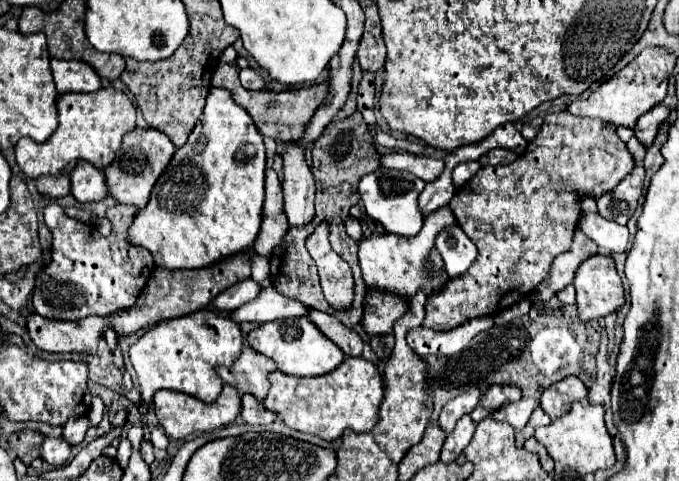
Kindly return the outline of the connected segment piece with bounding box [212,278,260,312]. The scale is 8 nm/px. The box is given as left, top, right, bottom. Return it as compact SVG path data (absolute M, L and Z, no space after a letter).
M248 278L240 284L234 284L232 288L228 288L228 292L222 292L220 296L216 296L212 306L218 312L232 312L232 310L238 310L240 306L244 306L248 300L256 298L256 292L260 292L260 286L252 284L252 280Z

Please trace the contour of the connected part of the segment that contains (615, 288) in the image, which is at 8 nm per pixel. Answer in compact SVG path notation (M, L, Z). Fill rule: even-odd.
M604 254L586 258L574 278L578 316L582 322L604 318L618 312L624 304L622 280L616 274L614 260Z

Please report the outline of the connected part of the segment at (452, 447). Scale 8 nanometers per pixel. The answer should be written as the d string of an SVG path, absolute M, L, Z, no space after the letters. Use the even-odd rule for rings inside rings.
M462 416L456 422L456 428L446 436L440 460L444 464L452 464L464 452L464 448L470 444L472 434L474 434L474 422L470 420L470 416Z

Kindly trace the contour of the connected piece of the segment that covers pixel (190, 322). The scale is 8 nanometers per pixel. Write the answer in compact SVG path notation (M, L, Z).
M212 310L160 322L130 348L130 362L140 380L142 400L148 404L158 390L166 388L190 394L208 404L214 402L222 392L222 380L216 374L216 366L232 366L240 356L242 344L244 338L238 324L232 324L232 320Z

